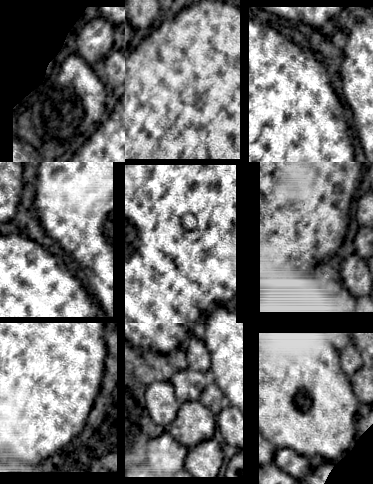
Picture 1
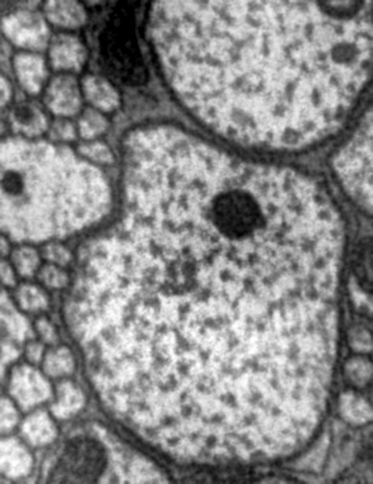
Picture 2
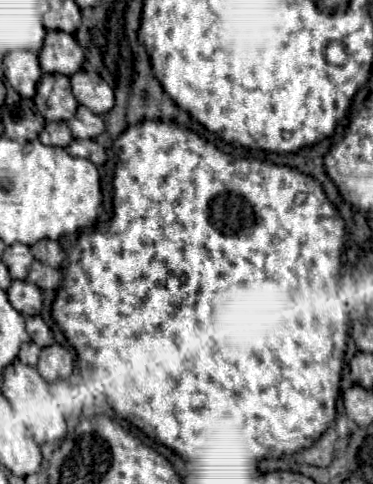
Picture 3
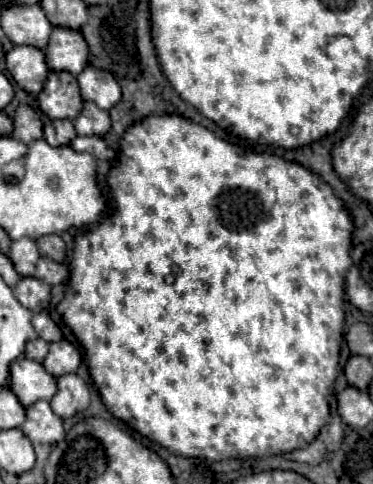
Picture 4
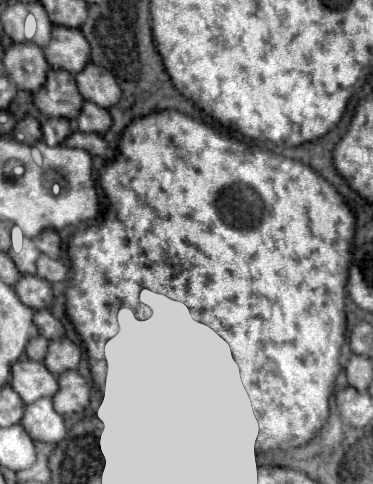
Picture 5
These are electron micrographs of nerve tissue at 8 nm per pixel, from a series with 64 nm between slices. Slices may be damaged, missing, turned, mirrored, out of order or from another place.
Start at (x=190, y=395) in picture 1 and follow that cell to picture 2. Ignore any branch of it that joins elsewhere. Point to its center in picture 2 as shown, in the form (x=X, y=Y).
(x=92, y=125)

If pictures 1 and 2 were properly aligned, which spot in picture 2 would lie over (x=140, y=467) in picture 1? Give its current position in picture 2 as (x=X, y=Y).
(x=81, y=31)

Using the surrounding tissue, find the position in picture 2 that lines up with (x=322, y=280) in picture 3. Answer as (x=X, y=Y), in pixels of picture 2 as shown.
(x=328, y=276)

